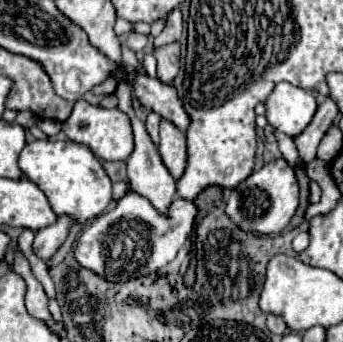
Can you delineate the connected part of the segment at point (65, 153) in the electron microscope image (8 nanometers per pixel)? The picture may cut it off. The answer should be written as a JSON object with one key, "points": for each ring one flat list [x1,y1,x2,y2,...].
{"points":[[34,140,20,152,18,164,22,174,46,194,52,210,56,214,74,216,78,224,86,224,90,218,96,218,112,202,112,182,88,146,64,140]]}

